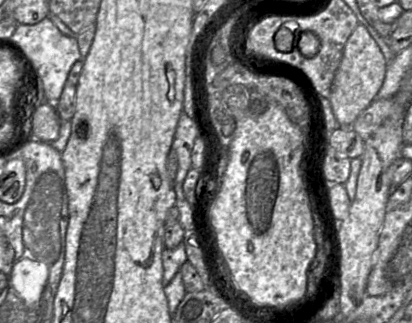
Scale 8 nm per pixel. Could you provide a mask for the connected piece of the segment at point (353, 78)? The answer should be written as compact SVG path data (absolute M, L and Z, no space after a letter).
M358 24L348 38L340 65L335 73L329 101L341 127L350 127L359 114L376 98L386 74L386 60L367 28Z

